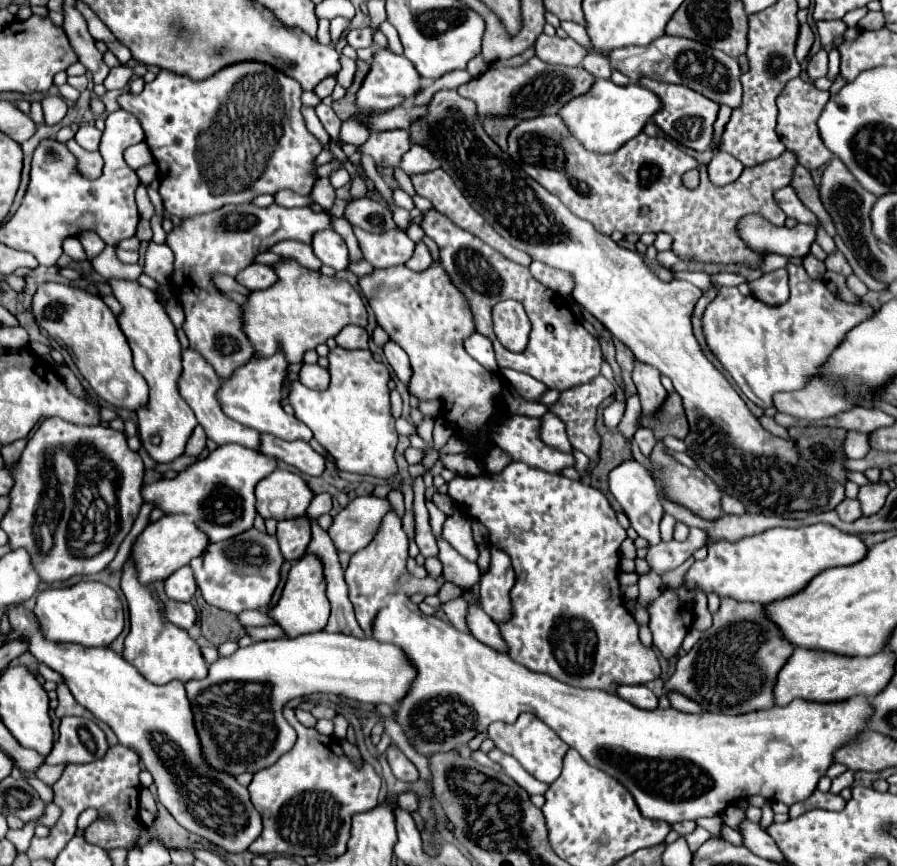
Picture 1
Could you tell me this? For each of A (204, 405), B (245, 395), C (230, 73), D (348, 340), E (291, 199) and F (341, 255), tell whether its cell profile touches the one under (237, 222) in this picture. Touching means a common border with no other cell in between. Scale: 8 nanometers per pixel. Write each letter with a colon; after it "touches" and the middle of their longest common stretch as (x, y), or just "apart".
A: touches (207, 361)
B: touches (237, 370)
C: touches (217, 209)
D: apart
E: touches (290, 207)
F: touches (319, 232)

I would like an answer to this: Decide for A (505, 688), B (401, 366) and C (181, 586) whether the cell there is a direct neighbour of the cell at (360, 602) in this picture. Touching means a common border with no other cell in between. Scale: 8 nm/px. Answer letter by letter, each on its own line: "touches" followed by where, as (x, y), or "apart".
A: touches (384, 605)
B: apart
C: apart

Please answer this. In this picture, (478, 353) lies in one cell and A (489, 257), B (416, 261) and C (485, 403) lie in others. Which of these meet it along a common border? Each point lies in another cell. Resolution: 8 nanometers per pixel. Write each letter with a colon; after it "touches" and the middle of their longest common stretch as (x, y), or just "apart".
A: touches (493, 345)
B: apart
C: touches (476, 359)

